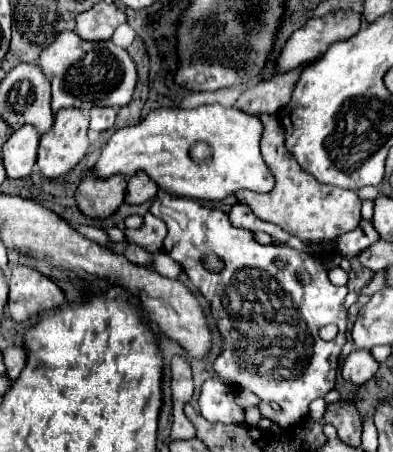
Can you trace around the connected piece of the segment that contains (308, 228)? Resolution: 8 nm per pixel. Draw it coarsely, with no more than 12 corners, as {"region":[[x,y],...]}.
{"region":[[260,115],[272,193],[238,201],[302,243],[328,249],[360,223],[350,189],[320,185]]}

